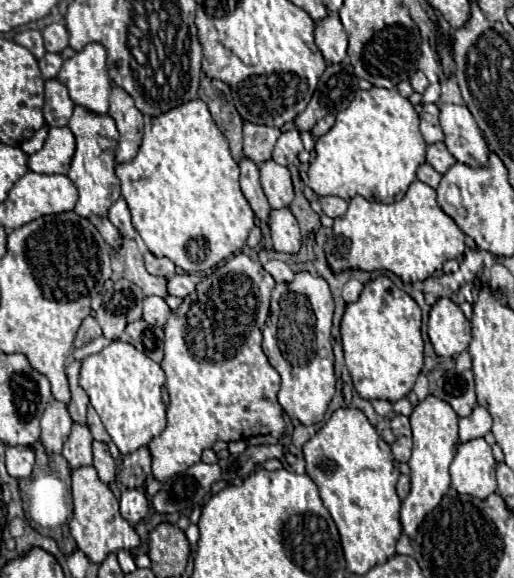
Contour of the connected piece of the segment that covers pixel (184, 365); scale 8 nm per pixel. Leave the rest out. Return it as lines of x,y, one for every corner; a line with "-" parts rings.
238,253
204,277
196,291
172,311
164,327
164,359
160,361
170,395
168,425
148,445
158,481
184,473
216,441
230,443
254,435
282,437
286,423
276,399
280,375
262,351
262,327
274,285
272,275
258,261

